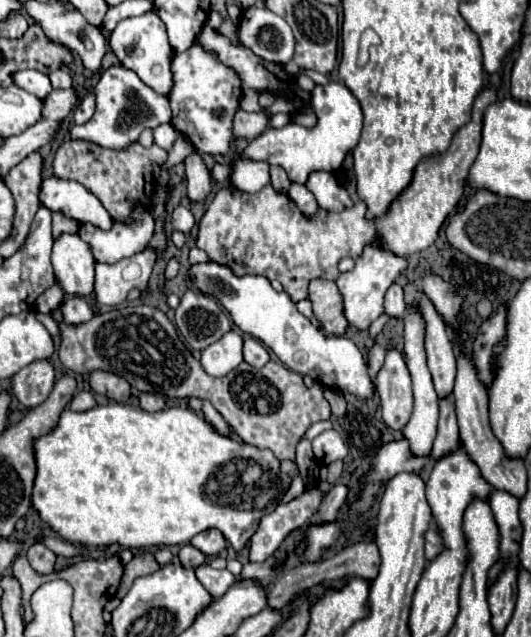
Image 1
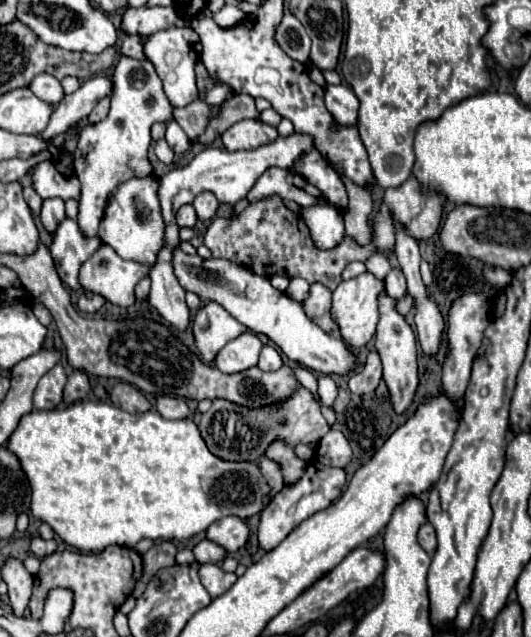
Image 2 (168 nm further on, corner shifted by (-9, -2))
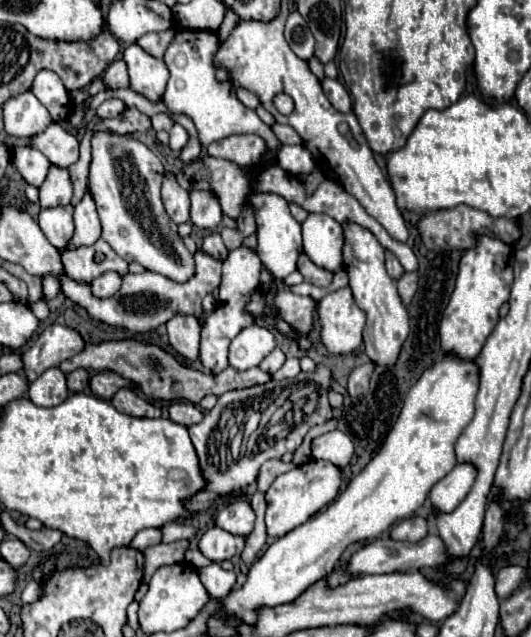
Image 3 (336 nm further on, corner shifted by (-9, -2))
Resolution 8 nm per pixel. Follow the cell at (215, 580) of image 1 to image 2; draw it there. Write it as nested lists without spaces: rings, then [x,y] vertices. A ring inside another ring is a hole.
[[[200,565],[198,575],[200,575],[202,585],[206,587],[206,591],[210,593],[212,599],[216,599],[218,595],[226,593],[238,579],[234,573],[222,571],[220,565]]]

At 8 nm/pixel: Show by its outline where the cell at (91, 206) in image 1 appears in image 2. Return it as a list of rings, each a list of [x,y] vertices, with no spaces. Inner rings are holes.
[[[48,159],[40,161],[34,171],[32,171],[32,187],[34,191],[42,197],[54,197],[58,195],[60,199],[78,199],[80,195],[80,183],[76,175],[62,163],[54,163],[60,159]]]

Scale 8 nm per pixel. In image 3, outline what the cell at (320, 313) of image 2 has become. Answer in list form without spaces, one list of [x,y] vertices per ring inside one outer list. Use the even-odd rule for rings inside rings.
[[[278,291],[274,297],[274,305],[282,311],[282,317],[300,333],[310,333],[314,325],[314,313],[318,301],[312,297],[296,295],[290,291]]]

